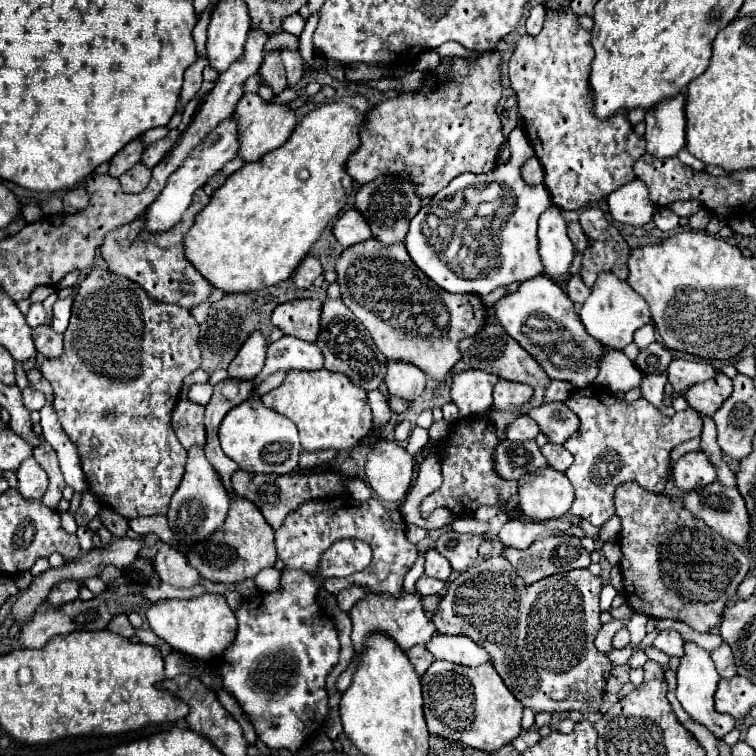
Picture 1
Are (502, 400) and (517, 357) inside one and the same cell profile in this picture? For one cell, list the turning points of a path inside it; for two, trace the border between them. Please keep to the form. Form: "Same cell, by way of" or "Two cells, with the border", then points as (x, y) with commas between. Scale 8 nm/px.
Two cells, with the border (499, 379), (506, 379), (506, 381), (513, 381), (516, 383), (526, 384), (532, 387), (532, 400), (528, 404), (525, 404), (520, 412)

